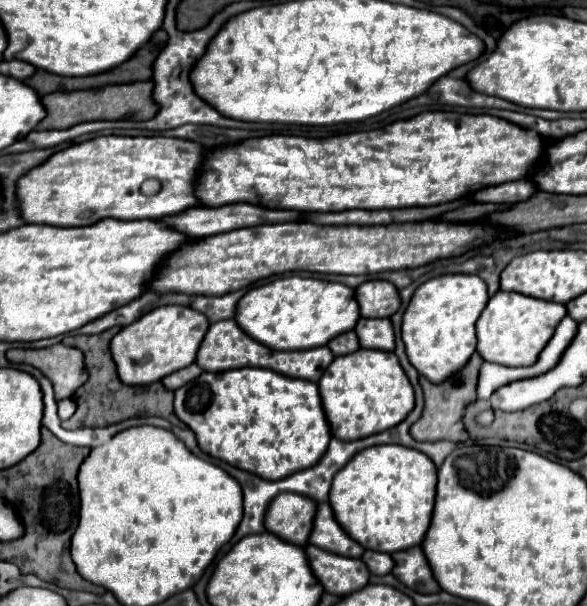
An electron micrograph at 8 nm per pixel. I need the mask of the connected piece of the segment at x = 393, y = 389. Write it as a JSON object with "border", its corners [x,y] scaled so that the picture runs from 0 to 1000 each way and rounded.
{"border":[[[615,574],[591,587],[574,587],[543,627],[550,677],[564,716],[581,726],[612,726],[676,703],[707,670],[704,640],[670,581]]]}

